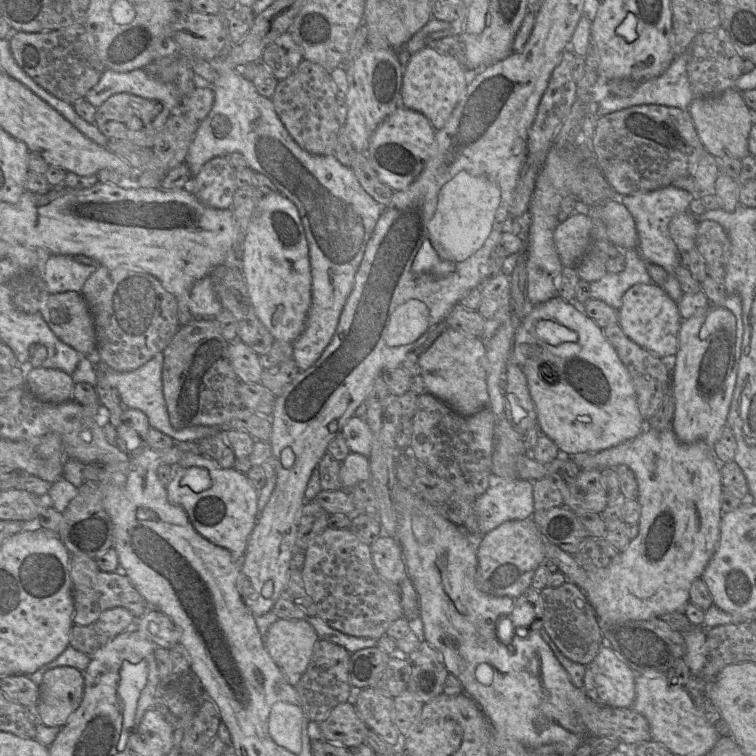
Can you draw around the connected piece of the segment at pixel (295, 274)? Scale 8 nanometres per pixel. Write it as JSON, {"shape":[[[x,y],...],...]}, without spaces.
{"shape":[[[279,192],[265,194],[250,222],[241,270],[259,320],[274,340],[293,343],[303,332],[312,300],[312,276],[305,230],[295,204]]]}

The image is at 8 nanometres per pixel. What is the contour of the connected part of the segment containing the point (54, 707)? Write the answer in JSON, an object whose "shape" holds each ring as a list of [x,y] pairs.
{"shape":[[[58,666],[46,671],[40,685],[39,722],[63,727],[80,705],[84,685],[84,673],[75,667]]]}

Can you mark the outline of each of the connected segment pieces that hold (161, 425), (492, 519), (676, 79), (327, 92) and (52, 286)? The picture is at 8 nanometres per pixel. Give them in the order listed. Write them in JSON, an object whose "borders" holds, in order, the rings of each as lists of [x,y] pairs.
{"borders":[[[[97,351],[93,352],[87,357],[91,359],[96,368],[98,368],[98,371],[100,371],[101,366],[104,368],[104,373],[108,382],[118,391],[122,405],[125,408],[138,409],[142,411],[147,416],[150,427],[155,428],[163,432],[164,434],[172,437],[175,442],[198,442],[199,440],[210,437],[219,431],[218,427],[194,426],[183,429],[175,429],[171,425],[163,394],[163,352],[158,352],[144,365],[130,372],[116,372],[114,370],[106,368],[101,364],[100,357]]],[[[490,476],[490,487],[477,498],[475,510],[479,535],[485,535],[502,523],[532,518],[533,482],[526,479],[503,480]]],[[[690,47],[675,57],[669,68],[661,76],[639,82],[634,93],[628,97],[605,96],[598,104],[596,115],[601,117],[644,104],[688,109],[694,99],[687,75],[689,57]]],[[[304,59],[287,78],[278,82],[272,97],[274,109],[293,140],[308,153],[318,156],[334,155],[340,131],[335,86],[330,73]]],[[[50,254],[44,262],[42,279],[49,293],[81,292],[96,265],[77,262],[72,256]]]]}

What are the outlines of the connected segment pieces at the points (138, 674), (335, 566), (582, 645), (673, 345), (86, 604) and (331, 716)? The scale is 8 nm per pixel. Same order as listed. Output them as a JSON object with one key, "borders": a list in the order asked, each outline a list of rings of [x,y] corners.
{"borders":[[[[124,660],[119,673],[119,696],[124,703],[125,711],[133,712],[135,703],[138,702],[148,681],[148,665],[146,661],[134,664]]],[[[328,527],[317,535],[305,551],[304,564],[300,570],[306,590],[317,607],[317,616],[341,633],[378,640],[385,635],[394,621],[403,616],[399,589],[378,574],[373,564],[370,545],[360,540],[349,529]]],[[[570,581],[560,587],[546,587],[539,591],[543,604],[543,629],[566,658],[589,665],[604,645],[604,638],[601,623],[585,593]]],[[[654,283],[633,285],[623,296],[618,317],[618,324],[633,342],[662,360],[675,359],[683,319],[679,314],[678,303],[665,292],[663,287]]],[[[71,554],[69,567],[75,608],[74,625],[93,624],[104,611],[115,607],[129,610],[136,618],[153,609],[124,573],[102,571],[95,559],[82,554]]],[[[350,702],[335,706],[318,726],[321,738],[348,749],[364,744],[369,729]]]]}

